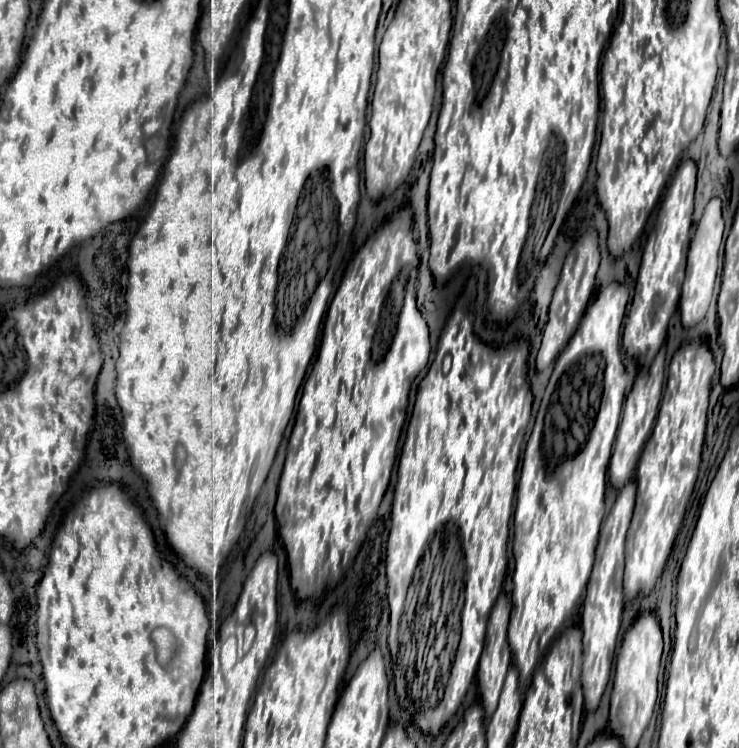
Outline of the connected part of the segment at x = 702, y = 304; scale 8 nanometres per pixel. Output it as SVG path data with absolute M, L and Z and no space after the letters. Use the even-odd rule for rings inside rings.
M711 198L709 204L705 206L705 212L701 220L695 226L695 234L691 238L689 254L687 254L687 270L685 270L685 280L681 288L681 300L679 300L679 312L681 312L681 322L685 328L695 326L697 322L703 320L709 302L713 298L713 286L715 286L715 276L717 276L717 264L719 264L719 246L721 246L721 236L723 236L723 214L721 214L721 200Z

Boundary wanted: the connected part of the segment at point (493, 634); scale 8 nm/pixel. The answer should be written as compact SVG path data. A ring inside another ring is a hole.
M501 594L491 610L489 622L487 622L487 636L485 636L485 648L479 660L477 680L479 680L479 692L485 708L485 718L489 720L491 714L497 708L499 692L505 680L505 674L511 664L511 650L507 642L507 628L511 620L511 596Z

